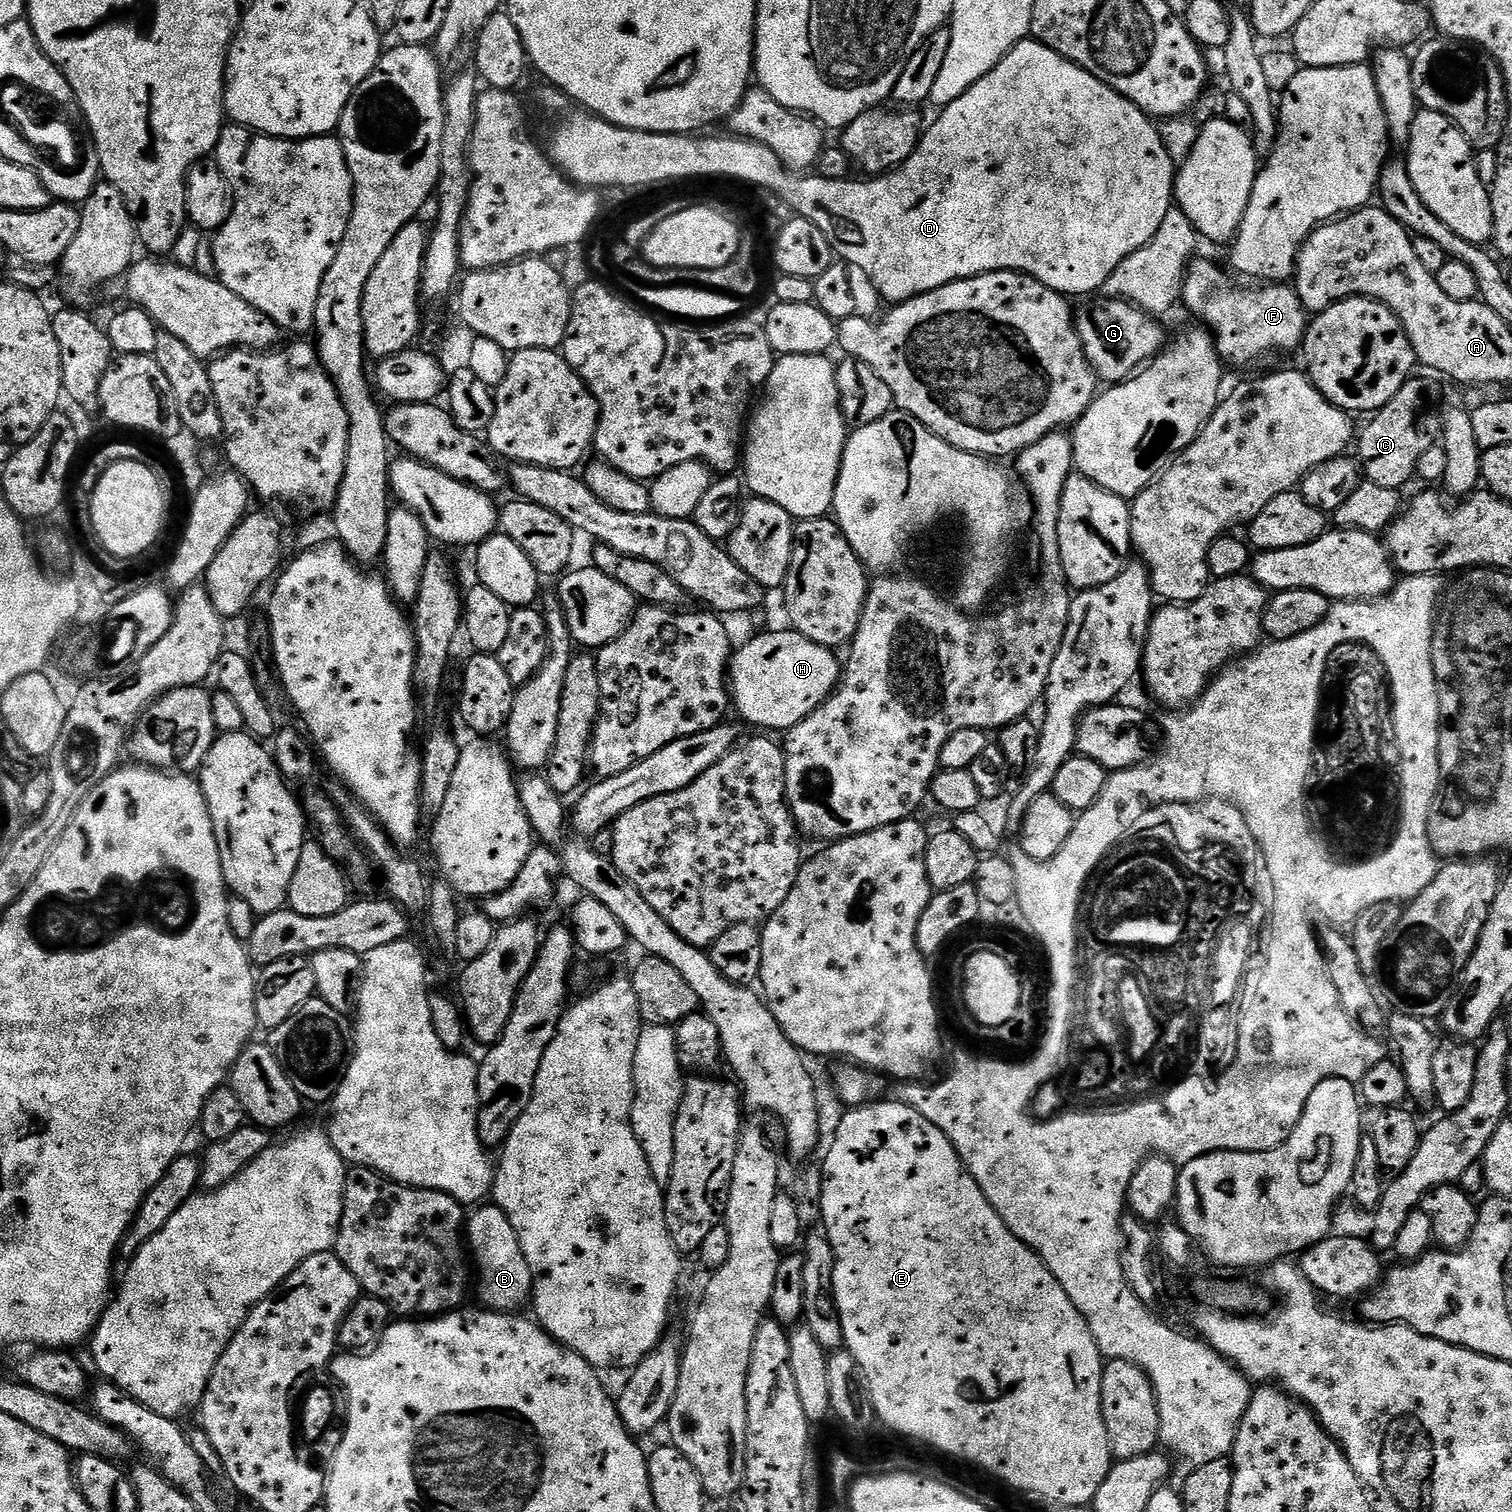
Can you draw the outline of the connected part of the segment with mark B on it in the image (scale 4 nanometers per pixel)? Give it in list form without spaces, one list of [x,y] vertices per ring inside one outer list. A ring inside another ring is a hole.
[[[480,1206],[466,1220],[466,1244],[470,1249],[474,1268],[480,1271],[480,1300],[485,1309],[493,1312],[509,1314],[520,1310],[529,1303],[532,1294],[532,1271],[522,1254],[522,1246],[518,1234],[514,1234],[514,1226],[510,1226],[510,1218],[502,1209]]]

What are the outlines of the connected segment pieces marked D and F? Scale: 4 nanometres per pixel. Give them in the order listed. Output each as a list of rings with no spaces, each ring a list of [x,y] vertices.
[[[1029,38],[1015,44],[1004,55],[1002,62],[990,70],[990,74],[974,82],[966,94],[954,98],[954,102],[939,109],[938,115],[940,117],[929,128],[927,125],[923,129],[920,143],[910,158],[906,158],[892,171],[871,178],[860,178],[864,180],[831,180],[817,174],[804,174],[798,177],[798,190],[790,198],[790,206],[794,206],[799,215],[814,222],[822,234],[826,234],[832,243],[833,253],[853,269],[861,268],[865,278],[880,291],[881,298],[889,300],[889,305],[901,304],[903,300],[938,290],[956,280],[968,280],[971,276],[982,276],[986,272],[1022,272],[1065,298],[1084,296],[1087,292],[1099,293],[1112,271],[1130,254],[1142,250],[1142,246],[1146,246],[1154,234],[1158,234],[1158,226],[1162,226],[1166,214],[1174,207],[1178,168],[1166,146],[1162,146],[1160,129],[1153,117],[1106,86],[1106,82],[1094,78],[1094,74],[1082,70],[1082,66],[1062,58],[1062,54],[1050,50],[1050,46],[1040,44],[1037,40]]]
[[[1193,259],[1184,273],[1182,304],[1200,319],[1197,321],[1203,327],[1214,333],[1216,352],[1229,369],[1244,368],[1247,364],[1262,359],[1267,352],[1292,352],[1295,348],[1297,351],[1303,345],[1304,334],[1310,323],[1309,313],[1305,312],[1295,287],[1284,282],[1268,282],[1263,286],[1252,287],[1256,288],[1243,288],[1242,285],[1235,284],[1212,260]]]

